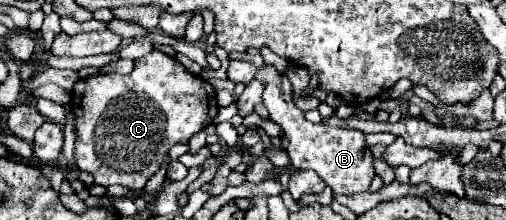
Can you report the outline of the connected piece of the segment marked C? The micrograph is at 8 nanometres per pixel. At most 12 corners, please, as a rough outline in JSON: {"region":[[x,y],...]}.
{"region":[[156,49],[78,79],[74,159],[142,191],[214,121],[216,91]]}

